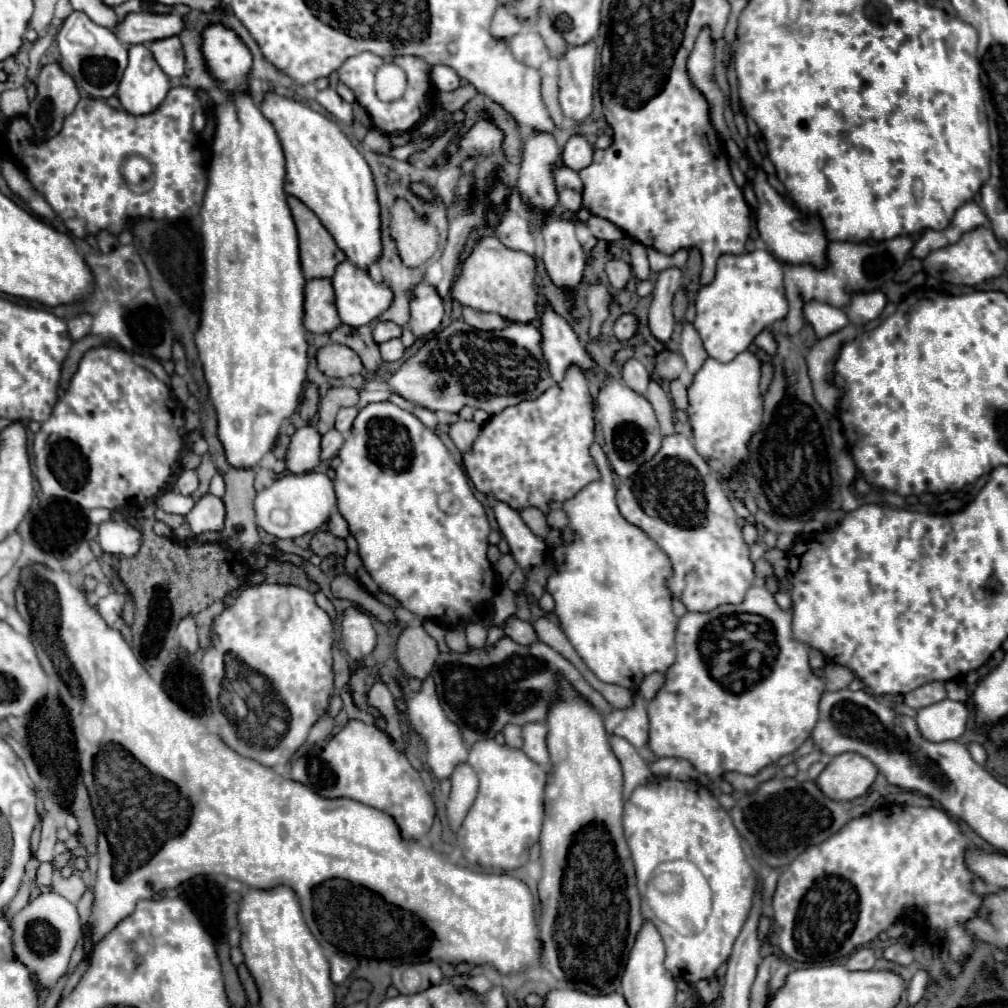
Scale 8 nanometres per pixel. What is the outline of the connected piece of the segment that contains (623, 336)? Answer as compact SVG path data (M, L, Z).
M622 314L614 324L614 336L620 342L628 342L638 330L638 320L634 314Z

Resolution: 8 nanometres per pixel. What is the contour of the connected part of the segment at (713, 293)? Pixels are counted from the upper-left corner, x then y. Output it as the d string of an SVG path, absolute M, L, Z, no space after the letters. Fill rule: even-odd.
M754 250L738 256L724 254L718 260L714 280L702 286L696 294L694 328L704 340L704 348L710 354L710 358L716 358L720 362L730 362L736 354L744 352L752 344L758 332L762 332L766 326L772 326L776 320L782 320L786 314L788 314L788 300L784 294L782 264L780 260L776 260L776 256L772 256L768 250Z

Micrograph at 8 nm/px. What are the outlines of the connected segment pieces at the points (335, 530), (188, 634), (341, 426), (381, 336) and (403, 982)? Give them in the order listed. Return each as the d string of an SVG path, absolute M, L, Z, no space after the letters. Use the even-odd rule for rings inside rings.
M334 512L334 514L330 516L328 532L332 532L332 534L338 536L338 538L348 538L348 536L350 536L350 532L348 532L348 524L346 524L346 520L344 520L338 512Z
M186 616L186 618L180 620L180 624L178 624L178 638L180 638L182 650L188 656L192 656L198 650L198 634L196 634L194 616Z
M356 406L342 408L342 410L338 412L338 416L336 416L336 430L340 430L340 432L348 432L348 430L352 428L352 422L356 420L358 412L360 412L360 410L358 410Z
M376 322L374 330L372 330L376 344L382 344L382 342L392 340L392 338L400 338L400 334L402 334L402 328L398 324L392 324L392 322Z
M400 964L392 970L392 984L400 994L416 994L432 984L442 982L442 972L438 964Z

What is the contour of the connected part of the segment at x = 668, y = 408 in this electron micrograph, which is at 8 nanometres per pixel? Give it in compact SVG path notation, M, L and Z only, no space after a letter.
M656 380L650 382L648 392L646 392L646 398L650 400L650 404L656 410L660 432L664 436L674 434L674 408L672 408L672 398L668 398L668 394L660 388L660 384Z

